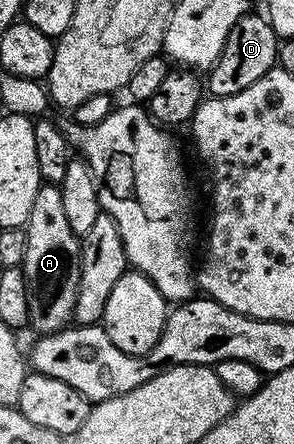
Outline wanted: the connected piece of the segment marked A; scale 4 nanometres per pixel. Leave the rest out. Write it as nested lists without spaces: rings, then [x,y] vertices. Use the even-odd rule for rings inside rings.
[[[44,183],[34,193],[34,206],[24,227],[26,233],[26,257],[24,276],[30,295],[28,327],[36,330],[37,336],[52,335],[62,331],[73,322],[72,307],[76,303],[80,280],[81,236],[70,229],[66,209],[62,205],[62,193],[55,183]]]

